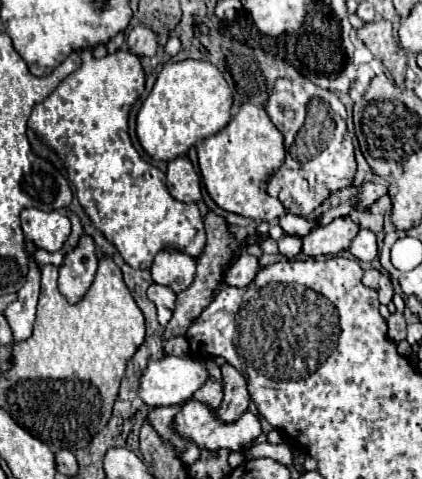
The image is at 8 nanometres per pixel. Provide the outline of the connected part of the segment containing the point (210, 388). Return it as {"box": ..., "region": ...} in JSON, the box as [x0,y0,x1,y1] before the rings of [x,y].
{"box":[192,379,224,407],"region":[[[208,379],[192,397],[194,399],[206,399],[206,403],[210,403],[210,407],[218,407],[222,403],[224,389],[222,389],[222,385],[218,381]]]}

